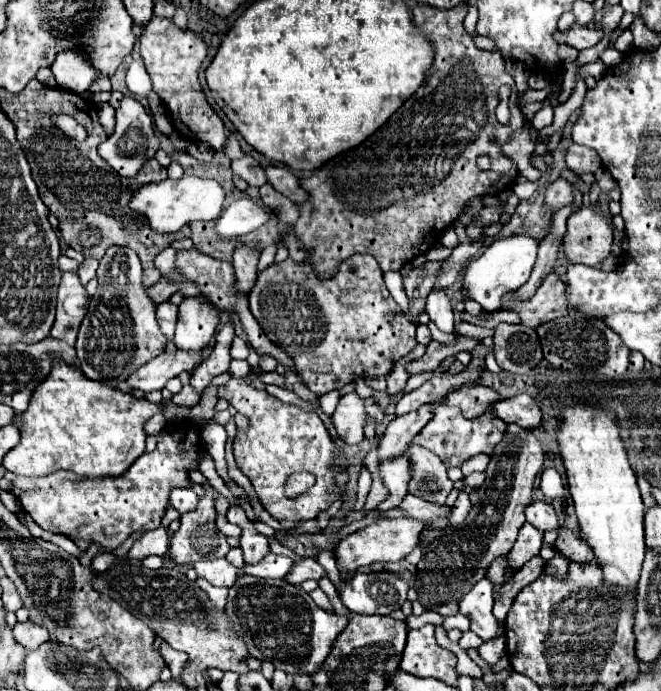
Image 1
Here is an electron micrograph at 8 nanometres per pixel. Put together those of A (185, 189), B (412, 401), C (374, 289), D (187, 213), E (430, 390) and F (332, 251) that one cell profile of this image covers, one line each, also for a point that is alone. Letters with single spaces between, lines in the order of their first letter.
A D
B E
C
F

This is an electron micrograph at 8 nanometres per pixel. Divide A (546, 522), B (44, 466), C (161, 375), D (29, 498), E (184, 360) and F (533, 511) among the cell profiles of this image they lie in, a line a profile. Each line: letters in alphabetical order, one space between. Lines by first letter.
A F
B
C E
D

